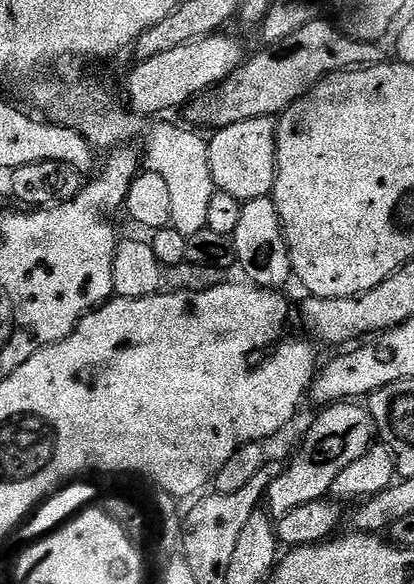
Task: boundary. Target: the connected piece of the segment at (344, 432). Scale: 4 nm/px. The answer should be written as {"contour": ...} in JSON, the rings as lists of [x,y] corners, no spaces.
{"contour":[[[335,403],[323,408],[322,413],[310,425],[294,462],[285,466],[284,471],[277,479],[271,481],[270,490],[264,498],[269,512],[275,518],[281,519],[288,515],[298,505],[321,501],[333,490],[336,475],[348,467],[348,463],[356,463],[364,451],[368,451],[375,444],[376,426],[369,408],[362,409],[358,403]]]}

